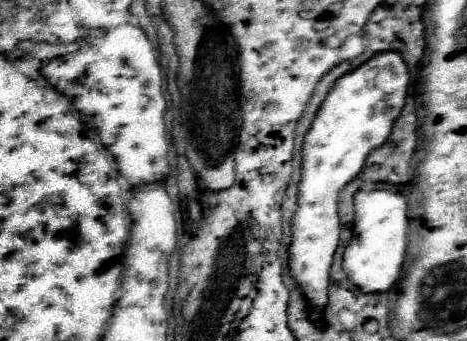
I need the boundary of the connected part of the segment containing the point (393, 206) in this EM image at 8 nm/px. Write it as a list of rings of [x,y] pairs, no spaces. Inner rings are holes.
[[[388,189],[354,193],[354,235],[344,251],[344,271],[348,279],[364,293],[388,291],[402,269],[406,255],[408,207],[400,193]]]

